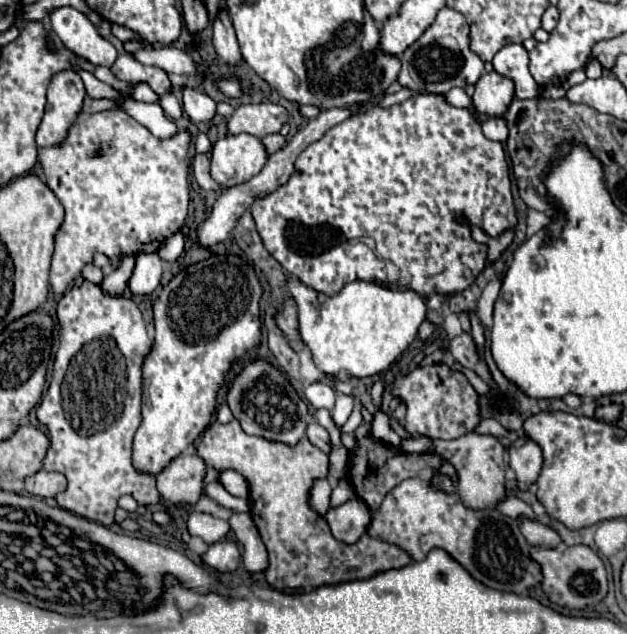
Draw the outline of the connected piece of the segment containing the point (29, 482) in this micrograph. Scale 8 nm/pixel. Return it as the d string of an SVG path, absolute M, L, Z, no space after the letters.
M40 470L34 476L26 478L26 490L30 496L36 498L54 498L56 494L66 490L66 478L58 472L48 472L48 470Z

